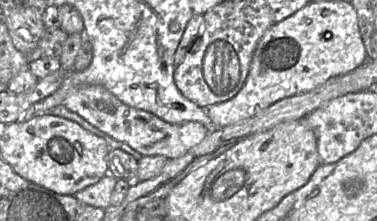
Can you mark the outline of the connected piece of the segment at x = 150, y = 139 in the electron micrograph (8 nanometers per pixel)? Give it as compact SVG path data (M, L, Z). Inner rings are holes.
M99 85L76 88L69 93L62 105L111 138L129 145L142 156L165 156L168 159L181 157L198 145L210 132L210 128L197 121L168 123L150 112L122 103Z

